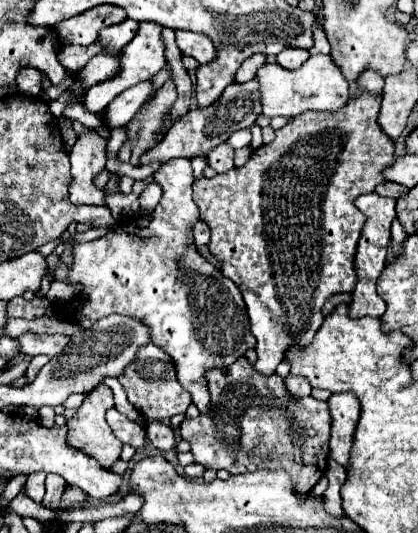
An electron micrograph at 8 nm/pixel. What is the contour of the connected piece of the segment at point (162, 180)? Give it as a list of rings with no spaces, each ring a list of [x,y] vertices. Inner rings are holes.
[[[170,159],[154,173],[154,181],[162,189],[162,199],[146,227],[140,227],[134,219],[120,221],[120,227],[104,237],[74,245],[70,267],[62,259],[58,261],[54,279],[82,285],[78,293],[82,301],[68,301],[68,307],[58,309],[58,315],[84,329],[108,315],[140,319],[150,329],[152,343],[174,359],[180,385],[192,395],[200,413],[206,413],[210,393],[202,377],[204,371],[234,363],[256,345],[256,337],[250,333],[240,289],[208,263],[192,243],[192,227],[200,219],[200,211],[192,199],[194,173],[190,163]]]

